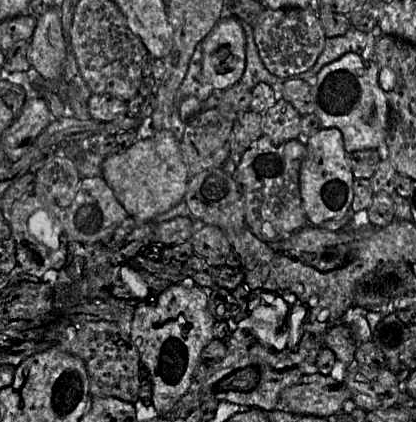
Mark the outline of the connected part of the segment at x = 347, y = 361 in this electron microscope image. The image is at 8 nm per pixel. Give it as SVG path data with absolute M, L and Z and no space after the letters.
M337 324L324 337L324 346L330 348L336 356L336 362L329 375L337 381L344 381L346 371L356 363L358 342L347 325Z

